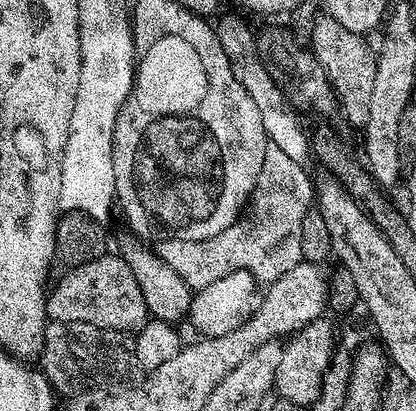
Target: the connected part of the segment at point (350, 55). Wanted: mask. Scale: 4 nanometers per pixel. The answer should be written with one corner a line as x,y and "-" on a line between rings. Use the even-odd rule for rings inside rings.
327,21
311,30
310,49
315,59
325,68
335,89
341,114
359,128
366,127
369,116
369,99
373,97
373,80
377,80
377,54
366,42
367,38
341,23

